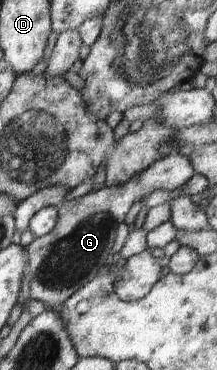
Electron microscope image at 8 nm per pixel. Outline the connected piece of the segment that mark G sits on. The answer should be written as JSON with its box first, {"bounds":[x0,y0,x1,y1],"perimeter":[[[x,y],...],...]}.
{"bounds":[26,154,195,309],"perimeter":[[[180,154],[169,155],[159,159],[144,169],[140,175],[122,183],[122,185],[106,186],[99,190],[91,190],[86,195],[76,199],[63,201],[57,208],[58,219],[54,229],[42,237],[35,237],[26,247],[28,253],[28,267],[26,267],[27,278],[30,281],[30,298],[42,303],[49,309],[54,309],[56,305],[64,303],[80,287],[90,283],[106,264],[106,260],[111,255],[112,246],[118,225],[124,223],[126,213],[132,205],[146,196],[160,190],[171,191],[179,189],[195,174],[190,163],[189,156]]]}

